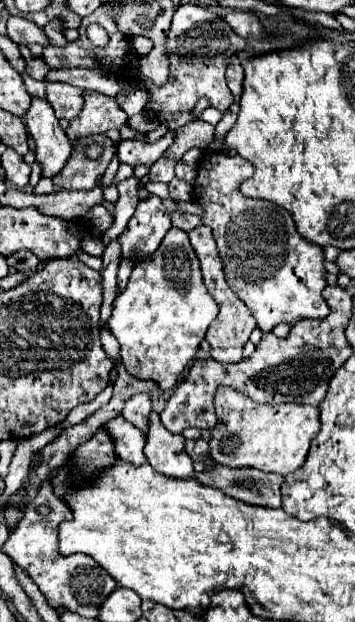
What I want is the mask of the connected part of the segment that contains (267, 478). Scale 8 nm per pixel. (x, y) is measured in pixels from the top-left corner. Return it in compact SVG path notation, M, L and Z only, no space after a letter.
M203 439L187 441L185 451L187 451L187 453L191 455L191 459L195 461L195 467L197 467L195 479L199 479L203 485L209 485L209 487L213 487L213 489L219 489L221 493L225 493L225 495L229 495L229 497L233 497L233 499L239 499L239 501L243 501L243 503L249 503L249 505L281 507L281 485L285 483L285 477L283 477L283 475L267 473L267 471L253 469L253 467L233 469L233 467L217 465L217 463L211 465L209 445L207 445L207 441L203 441Z

